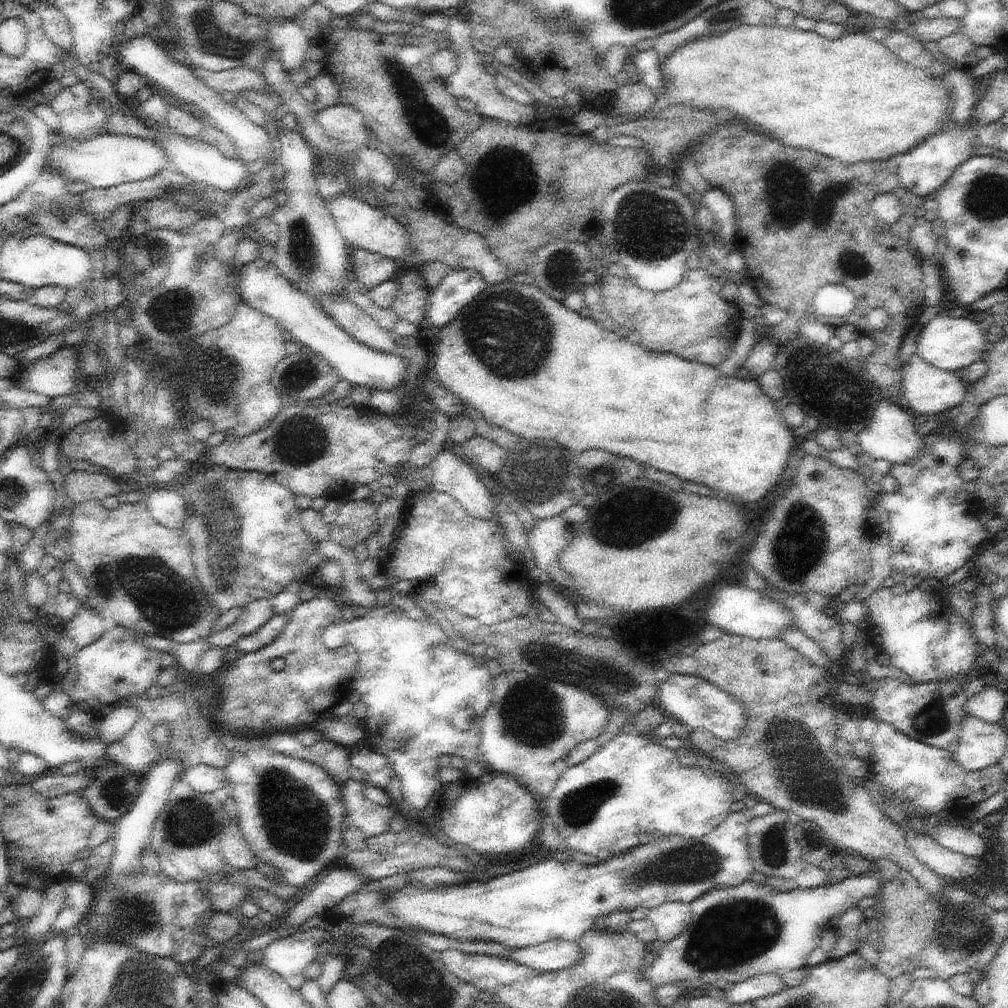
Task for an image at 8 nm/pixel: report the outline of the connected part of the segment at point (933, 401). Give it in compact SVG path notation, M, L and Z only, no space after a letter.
M918 352L914 353L903 366L903 380L903 395L909 400L910 411L914 415L937 415L954 408L960 404L969 387L965 381L954 374L954 371L935 367L924 360Z

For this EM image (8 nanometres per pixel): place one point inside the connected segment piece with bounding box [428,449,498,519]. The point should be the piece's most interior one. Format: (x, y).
(449, 473)

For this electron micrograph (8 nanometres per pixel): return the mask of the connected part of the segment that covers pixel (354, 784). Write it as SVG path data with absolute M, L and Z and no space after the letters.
M349 778L345 784L344 802L347 808L347 823L360 827L367 837L386 832L392 811L368 799L364 790L369 787L365 781Z

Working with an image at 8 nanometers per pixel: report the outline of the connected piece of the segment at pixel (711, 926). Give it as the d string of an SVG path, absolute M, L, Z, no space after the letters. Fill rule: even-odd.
M871 874L870 876L861 876L853 875L844 879L842 882L828 884L823 887L818 888L802 888L796 887L794 890L788 892L780 892L775 888L772 888L770 885L766 884L756 884L751 878L745 880L742 884L739 884L735 887L714 887L712 890L705 892L700 898L691 902L693 908L693 917L691 918L690 924L686 927L686 930L682 932L681 935L678 935L676 938L673 938L670 942L663 943L663 947L660 949L659 955L655 958L653 965L647 971L647 978L650 979L657 987L664 986L676 981L685 981L693 982L696 980L703 980L705 983L713 983L716 980L724 979L728 982L740 982L746 980L747 978L752 978L760 975L769 975L775 974L778 976L784 976L786 972L790 970L798 970L799 968L805 968L808 966L806 960L808 956L812 954L813 950L816 950L816 947L819 946L822 935L826 932L826 929L835 929L840 917L851 908L855 906L860 906L860 902L863 898L866 897L875 897L877 898L879 891L881 890L882 884L881 877L878 874Z

